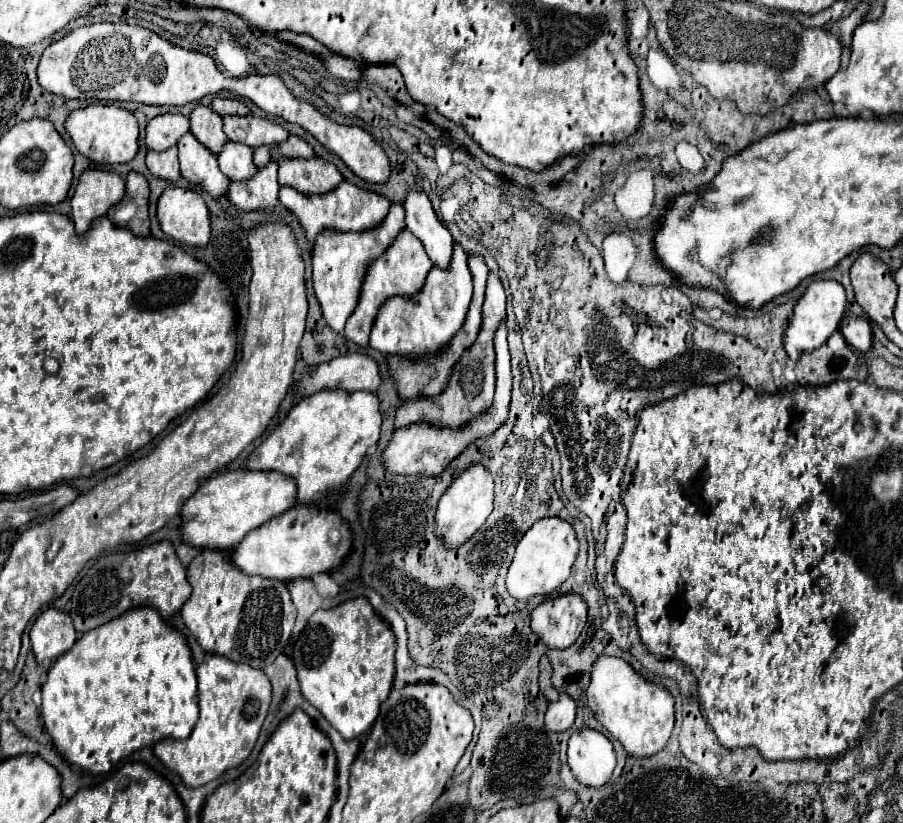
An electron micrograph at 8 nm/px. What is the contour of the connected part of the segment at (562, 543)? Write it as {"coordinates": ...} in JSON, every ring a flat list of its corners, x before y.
{"coordinates":[[546,517,542,521,536,521,516,545,516,553,506,575,508,593,514,599,530,599,534,595,552,593,568,579,576,555,578,555,578,539,574,529,566,521,558,517]]}

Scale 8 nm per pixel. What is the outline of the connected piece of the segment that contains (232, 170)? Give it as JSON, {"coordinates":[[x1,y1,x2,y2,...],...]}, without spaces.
{"coordinates":[[228,141,222,147,222,153,216,153,216,159,222,173,226,173,226,177,232,181,250,179,258,171,252,163,252,149,240,143]]}

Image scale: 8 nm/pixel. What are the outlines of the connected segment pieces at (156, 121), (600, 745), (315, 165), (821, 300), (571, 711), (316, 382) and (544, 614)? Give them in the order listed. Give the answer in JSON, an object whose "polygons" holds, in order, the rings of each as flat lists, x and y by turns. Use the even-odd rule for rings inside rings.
{"polygons":[[[158,115,146,125,144,143,148,149,154,151,166,151,168,147,176,145,178,137,188,133,190,123,184,115]],[[578,729,568,741,568,765,580,783,600,787,616,767,612,743,600,731]],[[320,157,308,159,282,159,278,161,278,181,280,185,290,185,300,193,328,193,340,181,342,175,336,165,322,161]],[[814,281,806,293,798,299,794,313,790,317,790,325,784,335,784,347,792,359,798,359,802,351,814,351,828,341,832,333,836,333,846,315,846,293,838,281]],[[560,693,558,701,548,705,546,727,550,731,566,731,572,727,574,717,576,717,576,701,570,695]],[[348,353,314,367,312,375,302,377,298,393,306,397,318,389,378,391,380,381,382,377,372,357,362,353]],[[566,593,546,599,532,611,532,629,550,649,566,649,580,637,586,619,588,605,582,595]]]}

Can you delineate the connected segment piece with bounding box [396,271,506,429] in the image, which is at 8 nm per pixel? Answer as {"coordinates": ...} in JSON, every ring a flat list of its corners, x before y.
{"coordinates":[[490,271,490,277,486,281,486,301,482,305,482,329,478,333,478,341,460,357,460,361,454,365,448,383,444,391,438,397,416,397,410,401,404,401,402,407,396,411,396,427,406,427,418,421,428,421,434,425,446,425,446,427,462,427,472,417,484,413,494,399,494,331,498,323,506,317,506,295,502,281,496,273]]}

